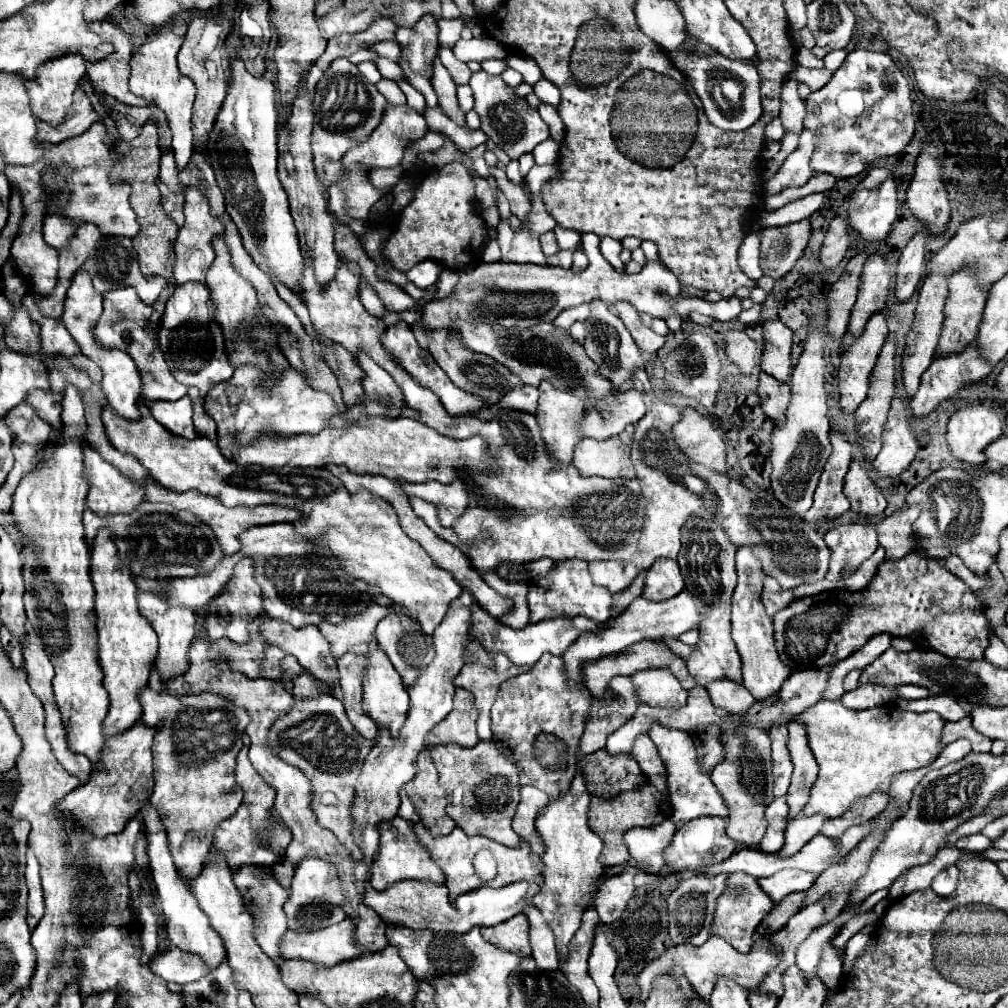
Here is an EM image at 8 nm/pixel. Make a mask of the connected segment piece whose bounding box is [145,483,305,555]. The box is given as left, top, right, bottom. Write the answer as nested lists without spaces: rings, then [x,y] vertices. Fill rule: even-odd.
[[[147,485],[147,493],[145,493],[147,501],[165,501],[169,505],[173,505],[175,509],[187,509],[191,513],[195,513],[201,521],[207,521],[207,525],[213,527],[217,541],[223,549],[223,553],[233,555],[239,551],[241,543],[239,543],[239,535],[243,531],[247,531],[249,527],[257,527],[257,525],[269,525],[269,523],[293,523],[293,521],[301,521],[305,515],[299,509],[291,509],[291,507],[277,507],[277,505],[257,505],[257,507],[223,507],[219,499],[211,497],[211,495],[203,495],[199,491],[185,491],[185,493],[177,493],[177,491],[169,491],[161,485]]]

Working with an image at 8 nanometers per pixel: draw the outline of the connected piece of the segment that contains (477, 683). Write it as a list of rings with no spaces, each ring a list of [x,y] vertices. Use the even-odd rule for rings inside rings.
[[[491,653],[491,665],[483,665],[479,661],[467,663],[459,675],[455,677],[455,687],[463,687],[467,691],[471,691],[475,695],[475,703],[479,707],[479,715],[483,719],[479,719],[477,723],[477,733],[479,739],[491,739],[491,725],[489,725],[489,711],[491,705],[495,701],[497,689],[503,681],[517,677],[521,673],[531,671],[531,667],[519,667],[511,661],[507,661],[507,657],[503,653]]]

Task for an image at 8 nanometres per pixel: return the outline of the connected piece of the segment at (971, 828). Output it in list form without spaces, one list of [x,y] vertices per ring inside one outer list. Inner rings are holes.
[[[987,813],[987,815],[979,815],[979,817],[973,817],[973,819],[967,821],[963,827],[959,827],[953,835],[955,835],[955,839],[961,839],[961,837],[965,837],[965,835],[981,833],[981,829],[983,829],[985,825],[989,825],[991,821],[995,821],[995,815],[991,815],[991,813]]]

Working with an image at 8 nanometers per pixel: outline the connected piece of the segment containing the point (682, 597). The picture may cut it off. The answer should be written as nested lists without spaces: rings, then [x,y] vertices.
[[[681,591],[679,595],[675,595],[667,601],[659,601],[659,603],[639,597],[619,617],[611,619],[603,633],[599,633],[599,635],[583,633],[583,637],[579,637],[579,641],[575,641],[575,645],[571,645],[571,649],[567,649],[567,653],[563,655],[567,677],[575,679],[575,683],[581,685],[581,663],[585,663],[585,661],[595,661],[603,655],[619,653],[625,647],[639,643],[643,639],[659,639],[659,637],[667,637],[667,635],[679,637],[681,633],[689,631],[689,629],[699,629],[699,627],[701,627],[701,613],[695,605],[695,597],[691,591]]]

